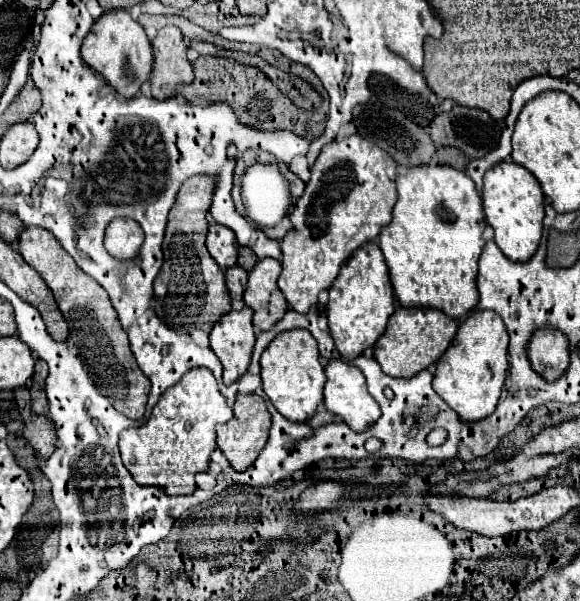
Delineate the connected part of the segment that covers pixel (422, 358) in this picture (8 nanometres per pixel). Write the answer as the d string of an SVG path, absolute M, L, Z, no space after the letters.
M398 307L390 317L384 335L374 345L374 359L390 377L414 377L418 371L424 371L444 355L456 335L456 329L458 323L442 311Z

